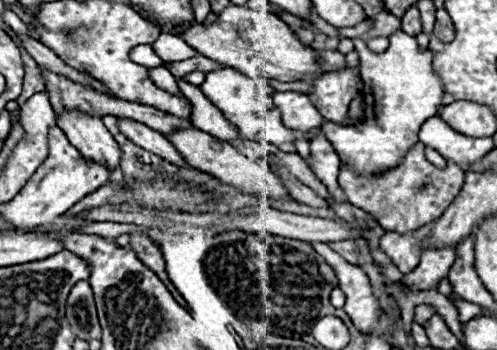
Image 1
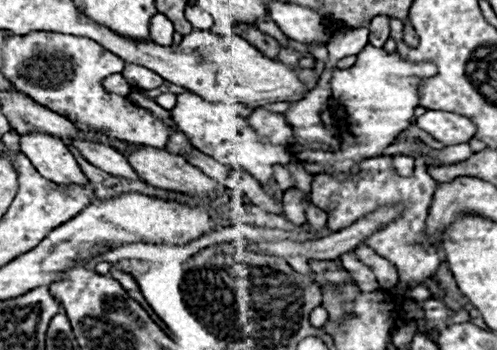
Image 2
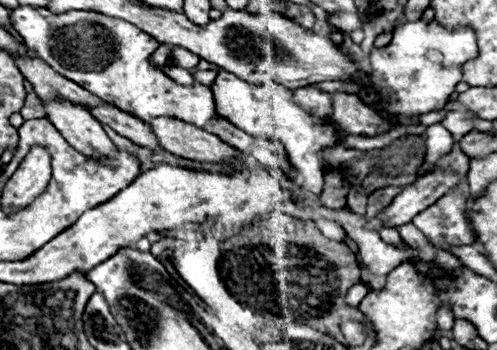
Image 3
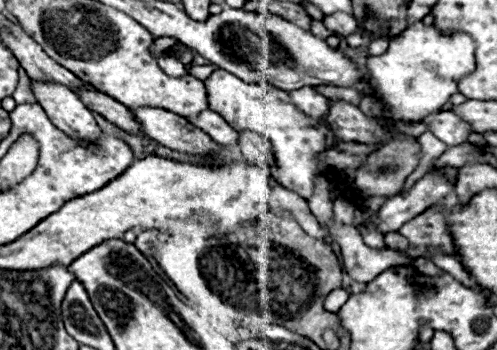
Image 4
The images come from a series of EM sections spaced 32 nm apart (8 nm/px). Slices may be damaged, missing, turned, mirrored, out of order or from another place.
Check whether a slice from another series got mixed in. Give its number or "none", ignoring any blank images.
none

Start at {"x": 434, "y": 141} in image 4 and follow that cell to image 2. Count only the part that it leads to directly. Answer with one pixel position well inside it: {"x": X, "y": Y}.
{"x": 404, "y": 165}

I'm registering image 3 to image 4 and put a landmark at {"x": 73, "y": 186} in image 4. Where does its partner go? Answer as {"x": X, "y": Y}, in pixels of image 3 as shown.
{"x": 86, "y": 198}

